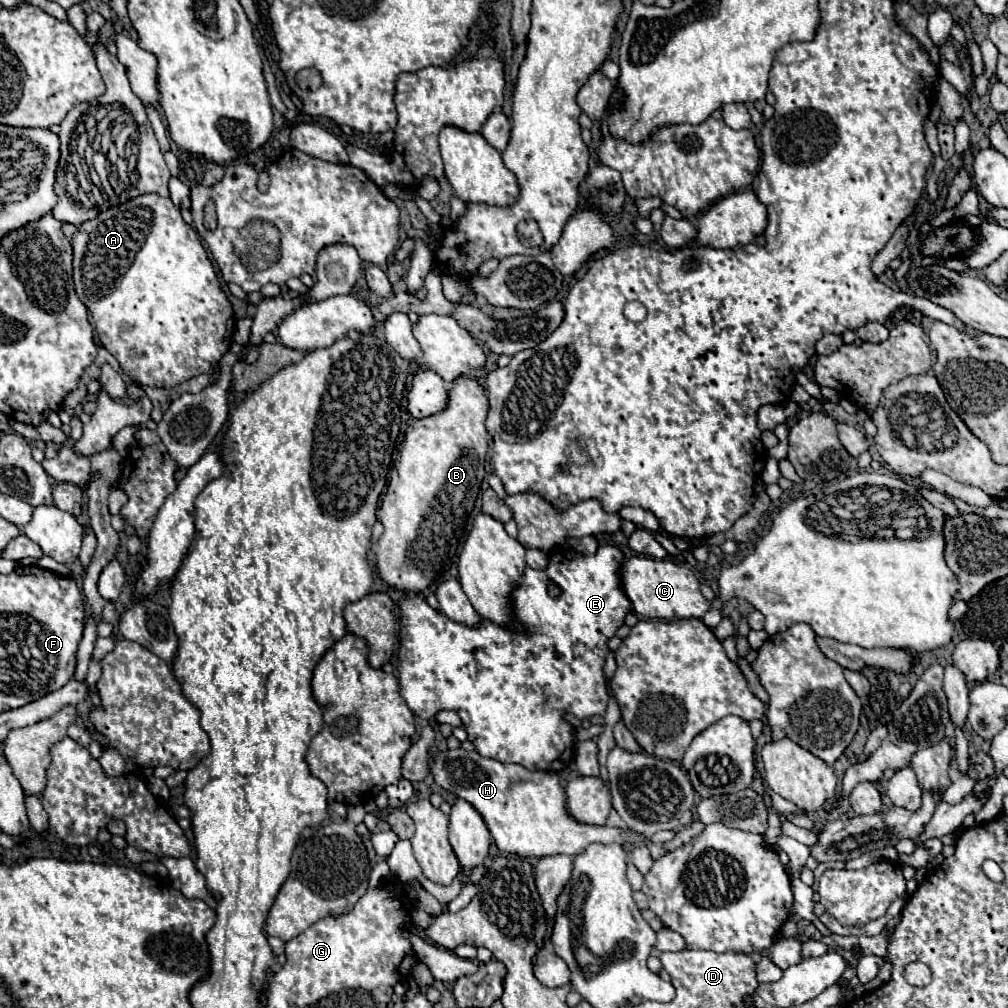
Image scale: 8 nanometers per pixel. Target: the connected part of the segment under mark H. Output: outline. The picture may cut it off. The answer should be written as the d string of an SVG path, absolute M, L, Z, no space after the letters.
M463 748L431 754L429 768L441 790L449 792L455 800L469 802L481 814L497 848L505 854L515 854L519 858L543 858L553 854L575 856L593 842L617 842L627 850L643 842L637 832L625 834L619 828L575 822L565 810L565 790L555 772L531 772L519 764L503 764Z

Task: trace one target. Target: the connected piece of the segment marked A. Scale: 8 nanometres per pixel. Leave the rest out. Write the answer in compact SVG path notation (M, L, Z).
M141 194L119 206L113 206L113 208L101 212L97 218L83 222L79 226L79 232L75 234L75 242L71 240L71 246L73 246L73 280L75 280L77 296L83 300L83 304L87 306L87 310L91 314L91 322L93 322L99 342L115 356L115 360L119 362L119 366L131 380L145 384L145 386L171 388L197 374L211 372L219 364L223 354L231 348L233 332L235 332L235 318L233 318L231 302L227 300L227 296L221 288L217 272L207 256L207 250L203 248L203 244L197 236L197 232L181 218L181 212L177 210L177 206L173 206L171 198L161 198L159 194Z

